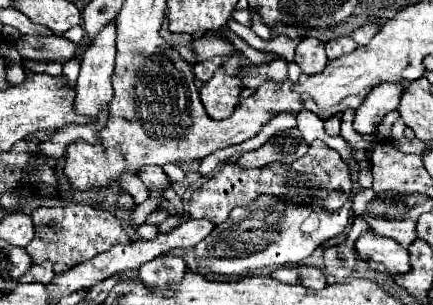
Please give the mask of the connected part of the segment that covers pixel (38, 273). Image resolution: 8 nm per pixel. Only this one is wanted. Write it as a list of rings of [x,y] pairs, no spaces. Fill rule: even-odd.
[[[42,262],[42,264],[34,264],[32,270],[22,276],[20,282],[32,282],[32,280],[38,280],[42,284],[48,284],[50,280],[54,278],[54,270],[52,270],[52,264],[50,262]]]

